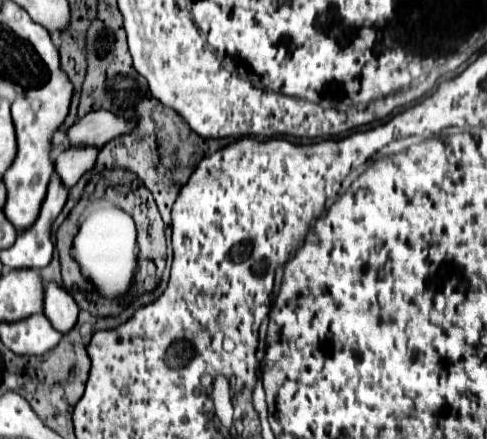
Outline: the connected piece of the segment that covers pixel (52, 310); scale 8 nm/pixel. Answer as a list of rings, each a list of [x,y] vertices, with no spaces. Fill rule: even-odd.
[[[46,283],[44,295],[44,315],[60,333],[70,331],[78,321],[78,305],[66,289],[60,289],[56,283]]]

